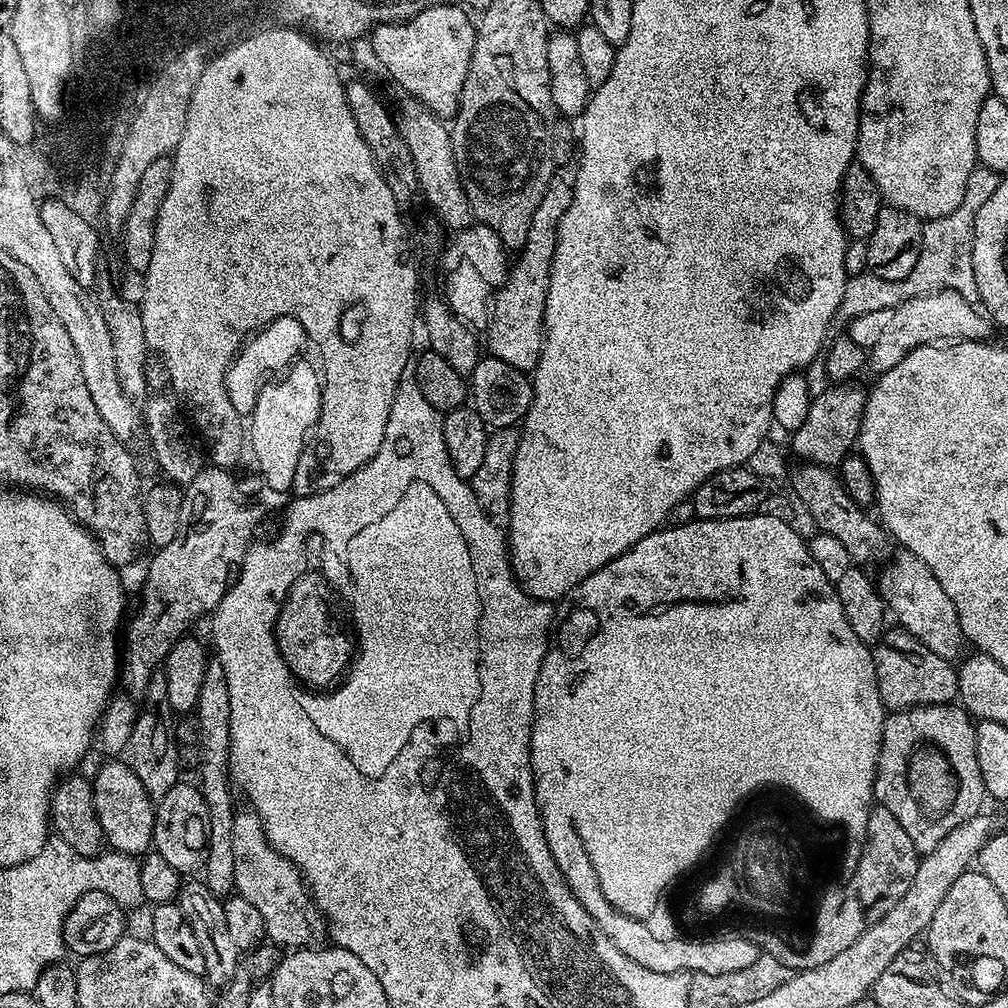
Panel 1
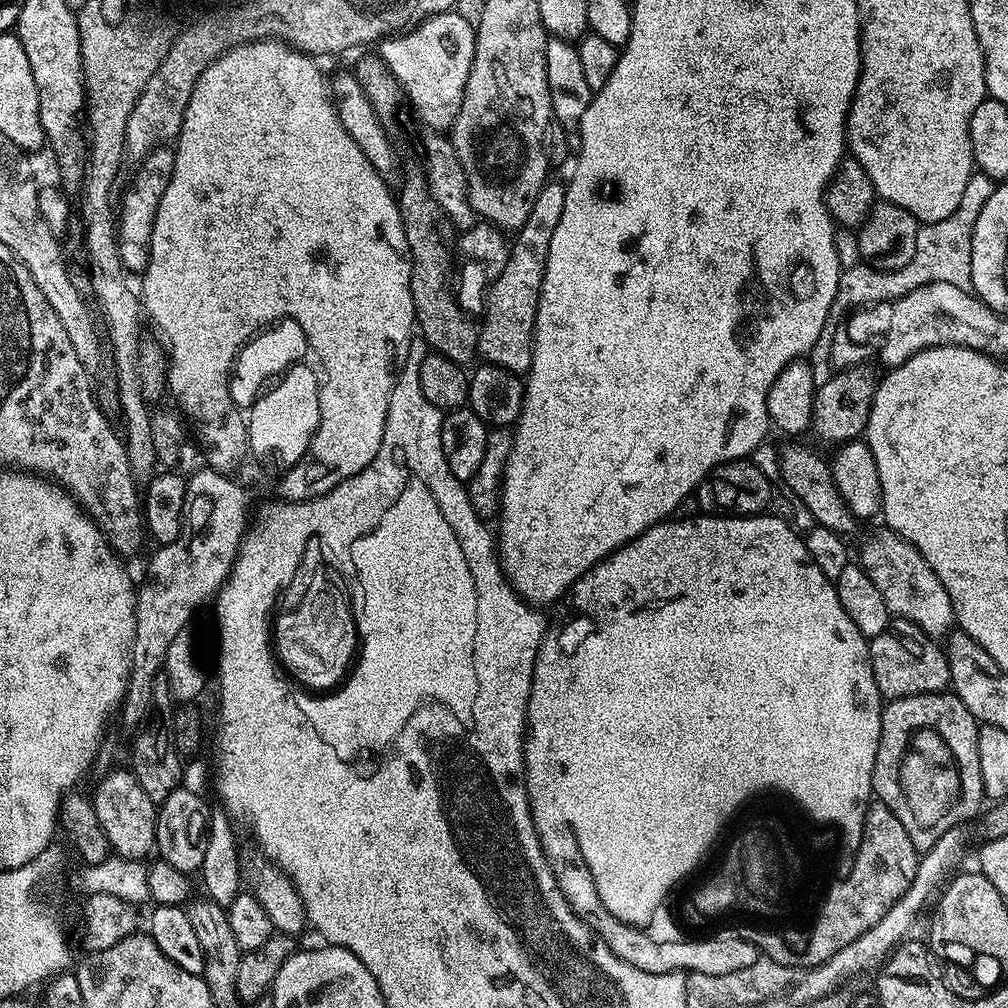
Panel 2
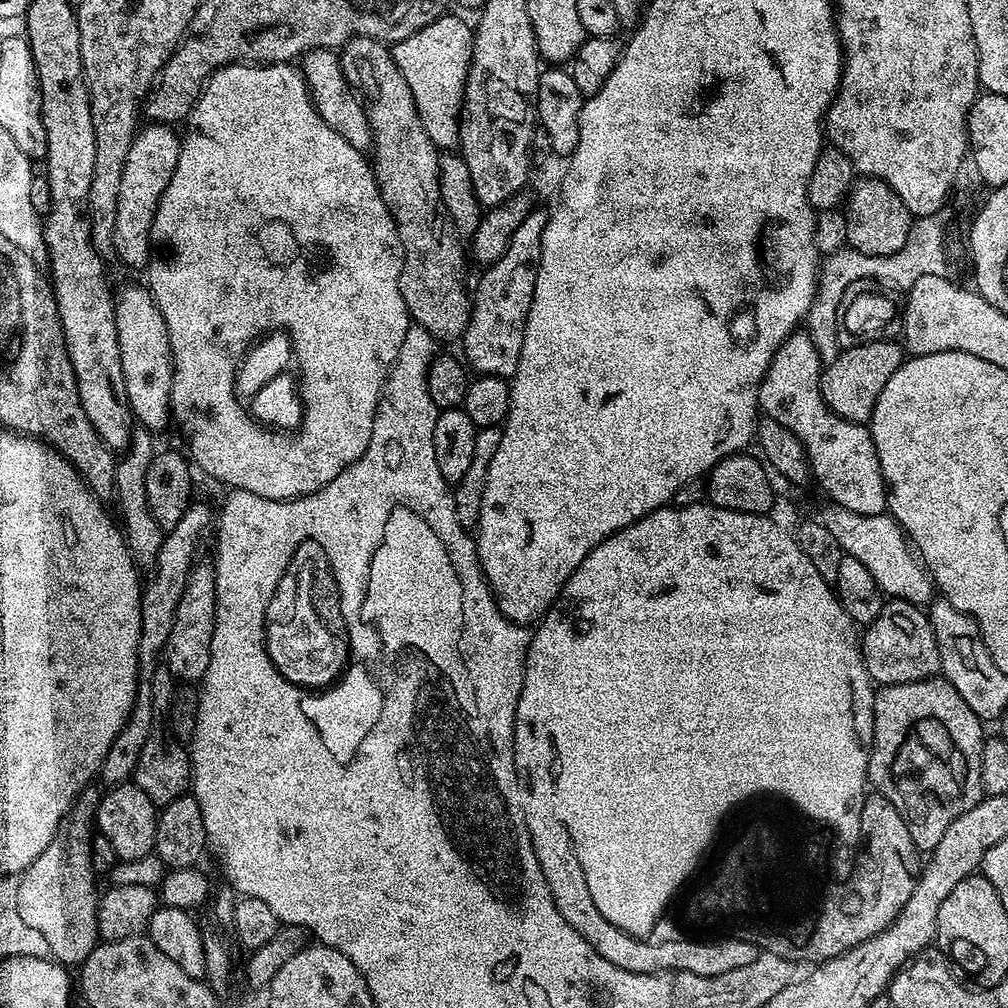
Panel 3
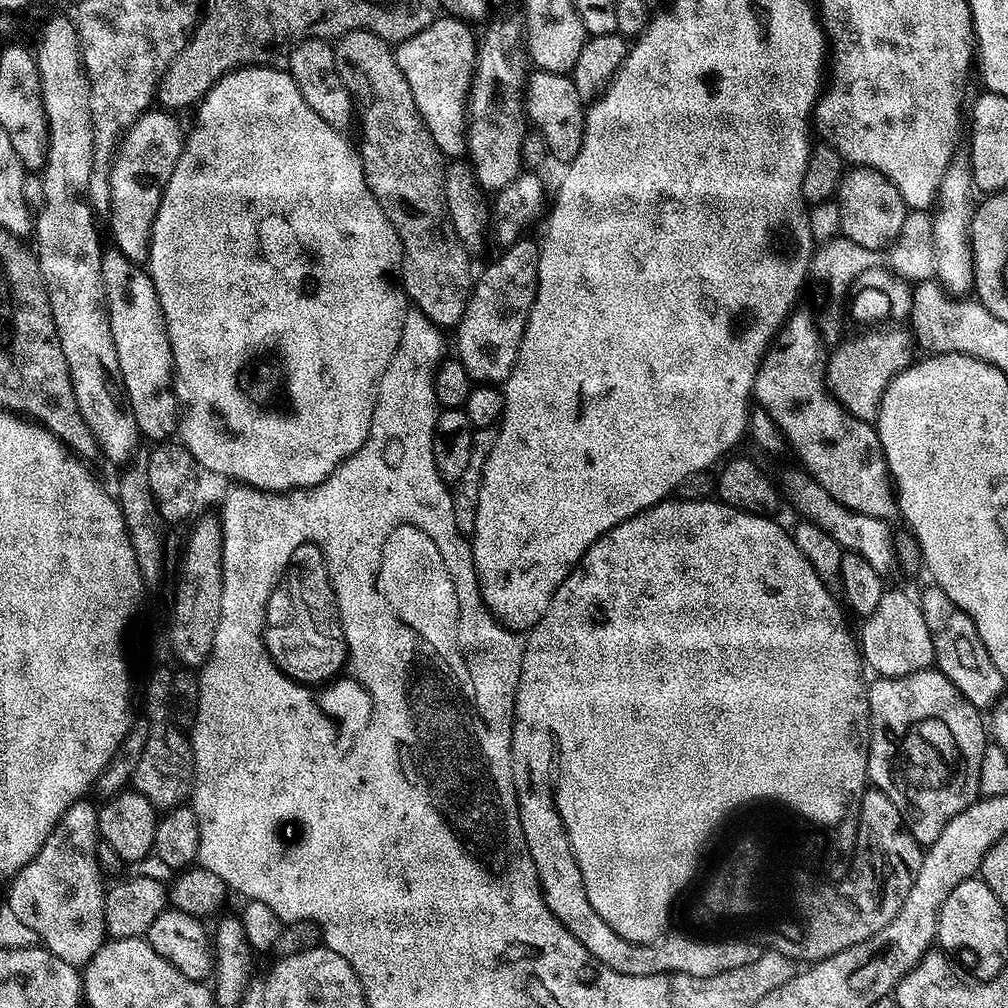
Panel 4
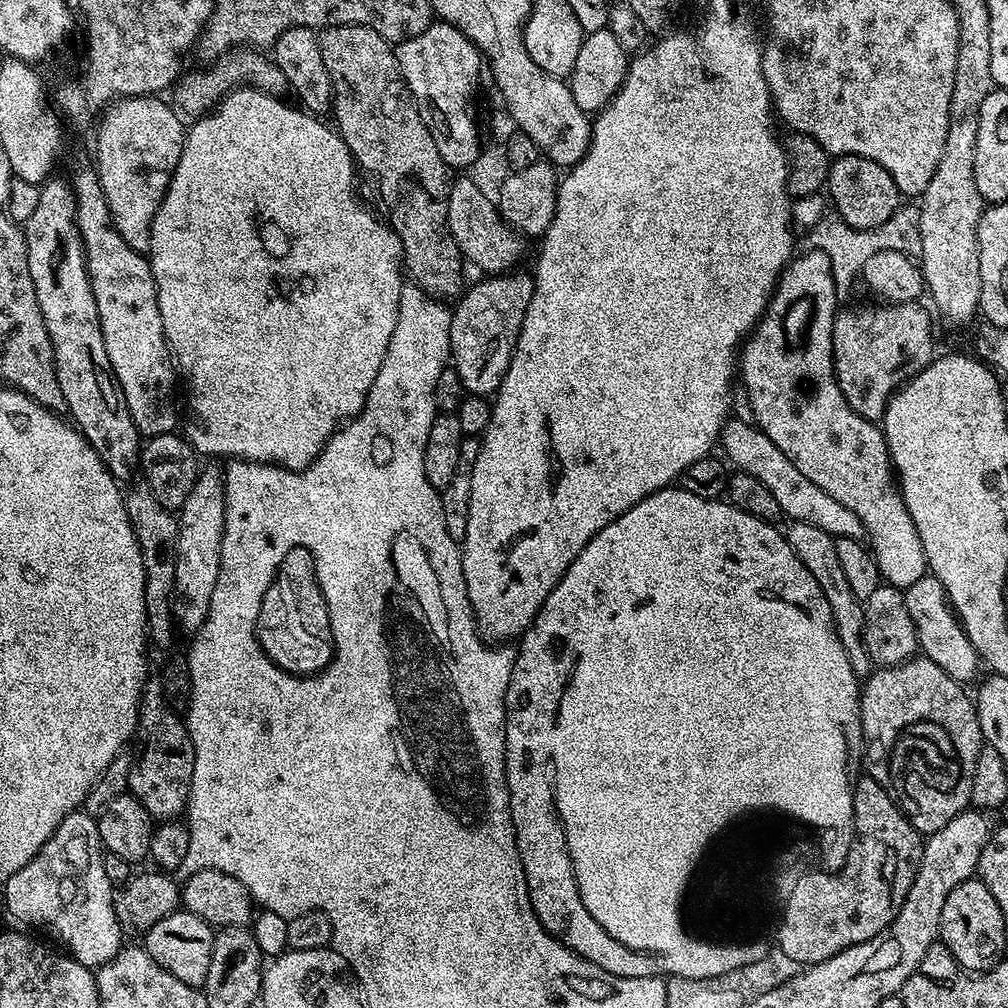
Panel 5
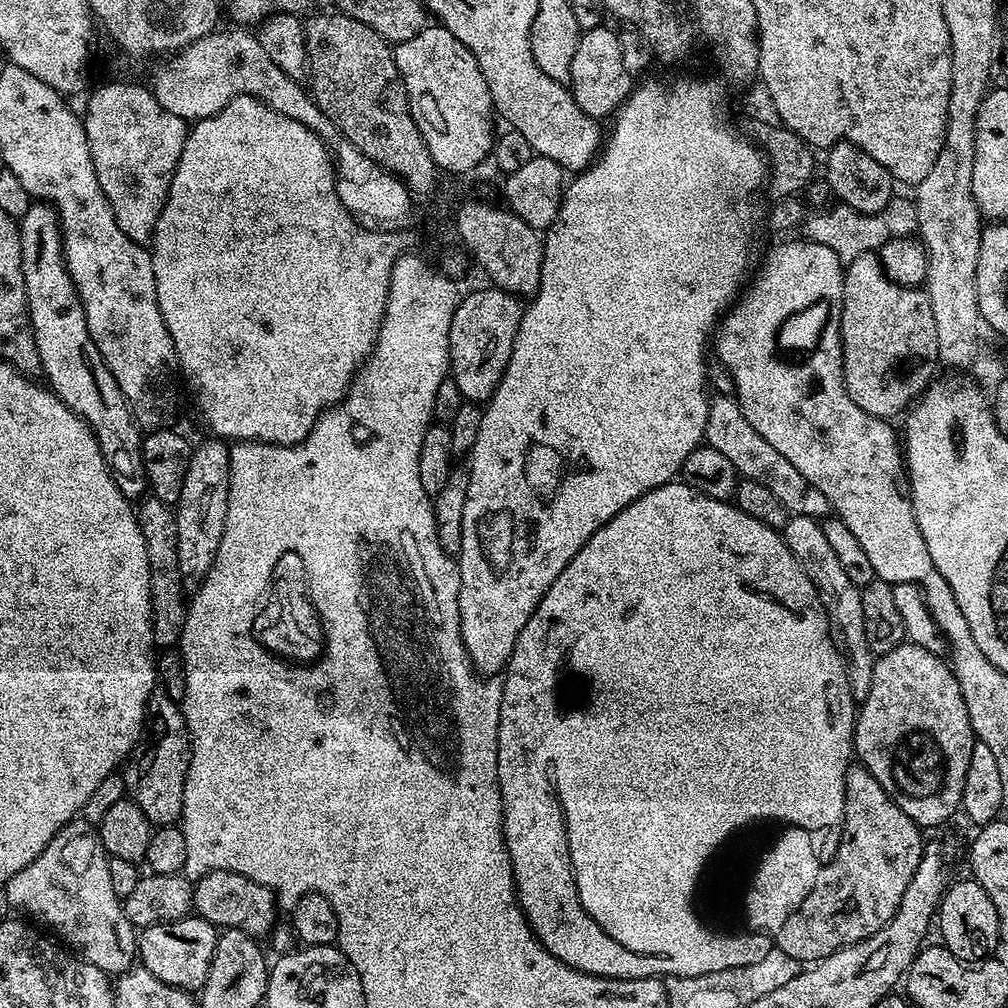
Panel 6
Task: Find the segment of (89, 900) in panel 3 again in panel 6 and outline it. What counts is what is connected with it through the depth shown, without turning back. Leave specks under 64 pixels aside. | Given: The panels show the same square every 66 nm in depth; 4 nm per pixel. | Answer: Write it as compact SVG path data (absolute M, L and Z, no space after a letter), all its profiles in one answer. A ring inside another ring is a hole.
M77 818L61 828L30 866L23 867L14 874L10 882L4 886L4 895L13 909L20 908L32 914L58 932L61 936L59 939L63 943L68 942L68 946L84 960L98 966L109 976L117 976L127 972L135 963L138 934L126 918L121 899L114 894L108 857L95 825L83 818Z

